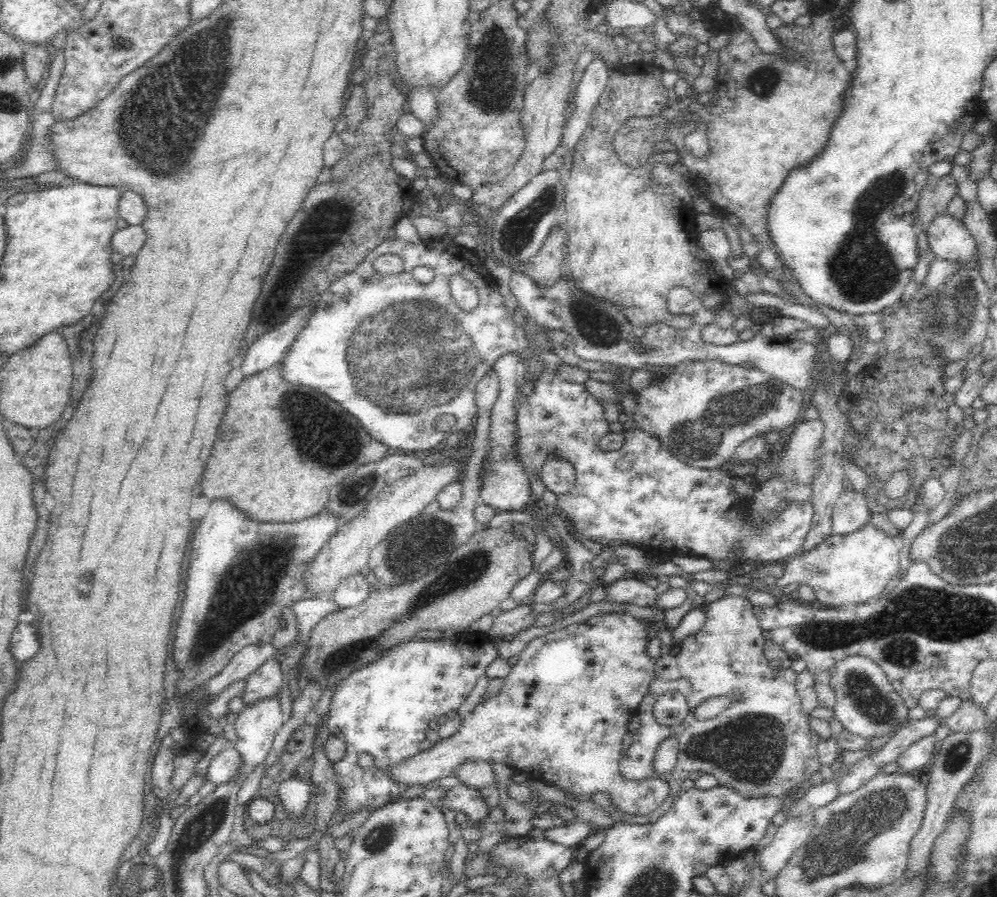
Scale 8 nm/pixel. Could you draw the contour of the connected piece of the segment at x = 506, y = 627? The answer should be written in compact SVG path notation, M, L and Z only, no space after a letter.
M529 600L521 602L512 610L502 611L497 617L494 617L494 623L486 637L493 640L496 636L516 635L522 630L532 627L538 615L536 611L532 610Z

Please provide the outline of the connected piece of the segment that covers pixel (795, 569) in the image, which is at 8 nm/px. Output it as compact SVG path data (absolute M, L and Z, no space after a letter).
M864 525L852 534L832 533L822 540L814 550L798 554L783 565L782 576L776 578L778 588L788 584L807 584L813 589L815 604L824 607L842 607L850 604L864 604L877 598L886 590L890 581L899 575L900 544L892 535Z

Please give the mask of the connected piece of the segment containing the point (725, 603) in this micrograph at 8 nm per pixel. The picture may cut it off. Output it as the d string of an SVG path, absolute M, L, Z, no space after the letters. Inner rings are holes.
M724 596L720 599L717 599L713 602L704 603L701 606L701 611L704 613L705 621L703 622L702 628L695 630L692 634L687 634L684 637L684 640L680 644L680 650L676 656L661 656L656 660L656 666L654 666L654 680L652 684L650 684L649 693L646 695L646 698L642 700L641 705L638 707L638 718L640 718L640 727L638 731L633 733L632 742L627 751L623 753L620 757L620 771L622 776L625 778L632 778L633 780L642 780L642 778L650 778L657 776L659 772L655 768L654 764L654 756L656 756L656 752L658 752L658 748L660 748L660 744L664 742L664 740L670 740L673 738L677 742L677 755L674 768L670 771L666 771L666 774L662 774L662 777L669 782L670 784L670 793L669 796L666 798L666 801L657 809L654 813L647 816L637 816L637 815L622 815L620 812L616 811L616 807L612 806L610 802L596 802L598 807L602 808L606 814L608 814L613 820L617 822L629 822L630 824L640 824L645 825L651 822L656 822L660 816L666 814L666 812L672 807L674 800L679 796L681 793L681 786L685 779L689 778L689 774L692 771L701 771L704 774L710 774L714 776L718 780L719 786L726 786L736 790L736 793L739 793L744 798L748 799L762 799L762 798L776 798L776 799L787 799L788 795L794 792L798 785L805 782L810 781L810 778L816 774L816 772L826 773L826 770L821 765L819 754L817 751L817 746L820 744L821 738L818 735L818 732L812 730L810 728L810 721L806 712L802 710L802 703L800 701L800 697L796 691L795 682L797 678L797 673L792 668L783 668L778 667L774 669L770 666L770 660L764 657L764 642L765 638L762 636L762 629L759 625L758 617L756 613L754 613L753 606L751 605L748 598L744 598L742 596ZM669 689L678 690L680 691L686 699L688 699L689 704L689 713L685 716L684 720L678 725L662 725L656 721L656 718L653 714L653 705L657 701L657 699ZM728 694L737 694L739 696L738 700L735 700L730 707L726 708L714 718L708 718L706 720L696 720L696 706L700 706L702 702L706 702L708 698L714 698L714 696L720 695L728 695Z

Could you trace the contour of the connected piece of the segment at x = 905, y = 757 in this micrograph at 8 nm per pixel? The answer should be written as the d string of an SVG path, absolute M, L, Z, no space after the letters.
M936 734L919 738L914 744L911 744L897 760L900 767L900 773L920 773L920 769L926 767L932 762L941 741L936 740Z

